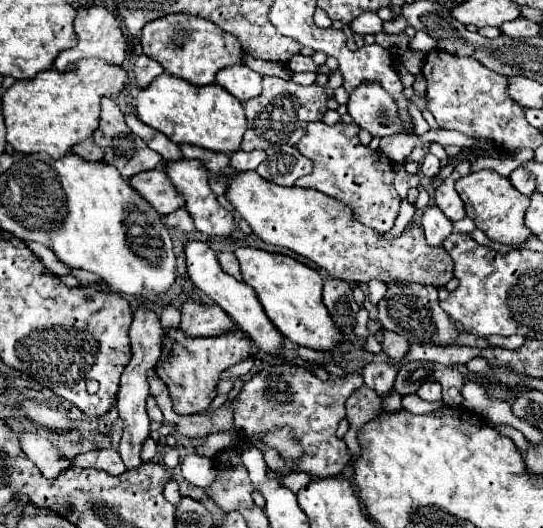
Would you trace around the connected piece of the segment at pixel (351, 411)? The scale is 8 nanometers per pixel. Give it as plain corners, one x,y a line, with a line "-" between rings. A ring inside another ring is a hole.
362,385
362,391
354,391
348,397
348,401
346,401
346,417
350,421
350,431
344,435
344,441
346,441
352,457
358,455
358,439
356,439
358,427
368,423
370,419
378,417
380,413
382,413
382,399
368,385

